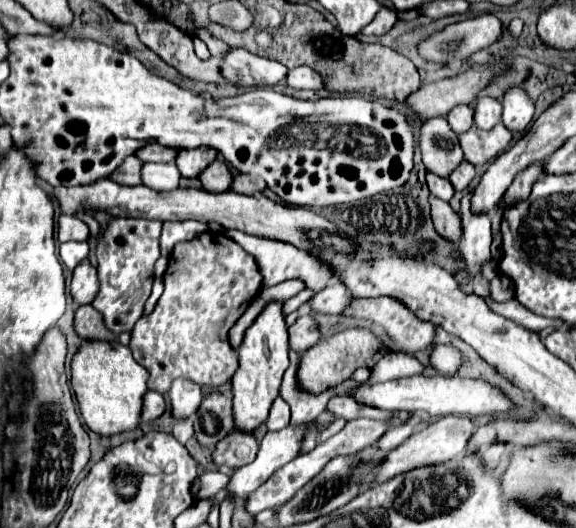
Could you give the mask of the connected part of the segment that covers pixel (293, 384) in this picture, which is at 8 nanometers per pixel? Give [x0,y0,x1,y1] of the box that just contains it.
[281,351,359,453]

